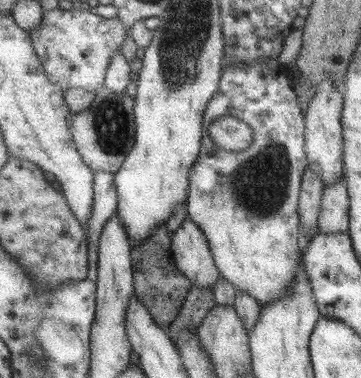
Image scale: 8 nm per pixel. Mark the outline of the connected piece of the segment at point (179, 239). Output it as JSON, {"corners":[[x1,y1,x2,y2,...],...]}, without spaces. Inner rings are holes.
{"corners":[[185,219,171,239,178,269,200,289,212,289,221,280,204,232,191,219]]}

